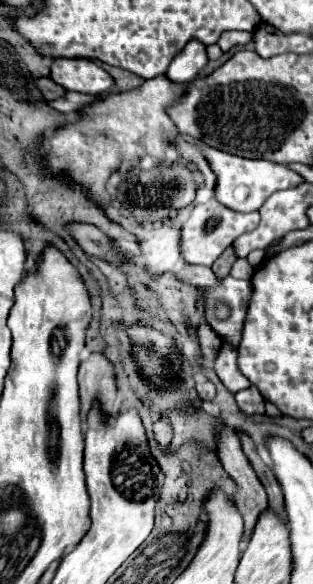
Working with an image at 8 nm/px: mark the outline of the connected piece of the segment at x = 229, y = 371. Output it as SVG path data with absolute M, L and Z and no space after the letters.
M238 347L220 349L214 371L220 377L220 381L226 385L226 389L232 391L232 393L242 391L242 389L246 389L250 385L250 381L244 379L244 375L238 369Z

